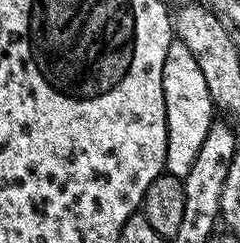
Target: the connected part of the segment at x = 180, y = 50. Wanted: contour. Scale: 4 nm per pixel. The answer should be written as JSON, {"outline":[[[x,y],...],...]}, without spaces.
{"outline":[[[177,41],[171,42],[168,57],[164,57],[164,101],[168,129],[165,170],[171,175],[185,177],[208,136],[209,125],[216,118],[216,108],[210,99],[204,73],[200,73],[200,65],[196,65],[192,49]]]}

